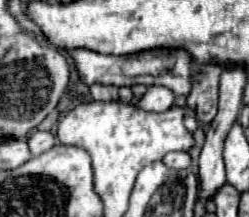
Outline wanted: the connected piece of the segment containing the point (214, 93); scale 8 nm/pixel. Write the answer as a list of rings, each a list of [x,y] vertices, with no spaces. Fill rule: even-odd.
[[[202,64],[198,70],[200,70],[200,74],[196,74],[194,88],[192,88],[190,96],[186,98],[186,106],[190,110],[194,110],[198,122],[202,122],[204,126],[208,126],[214,120],[216,112],[218,112],[218,78],[220,78],[222,66],[220,64]]]

